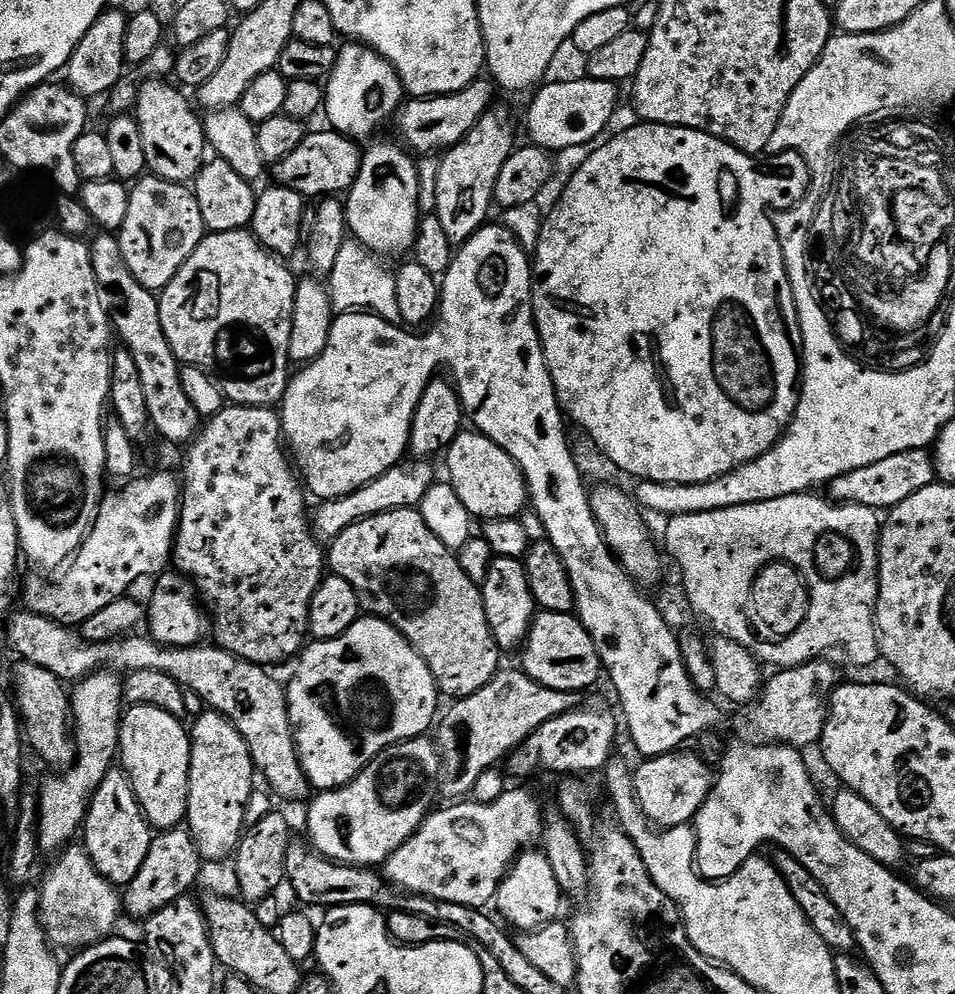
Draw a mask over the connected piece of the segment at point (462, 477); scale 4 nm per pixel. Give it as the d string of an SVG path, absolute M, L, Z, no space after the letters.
M468 431L459 432L446 450L449 476L447 479L458 498L462 498L462 506L466 506L473 518L479 518L481 521L517 519L525 511L530 500L524 471L517 466L516 460L506 449L485 436L483 431Z

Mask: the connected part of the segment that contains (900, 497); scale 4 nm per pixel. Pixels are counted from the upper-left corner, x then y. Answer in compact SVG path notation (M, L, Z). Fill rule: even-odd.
M919 448L902 450L902 454L890 454L890 458L882 458L882 462L862 466L862 470L850 470L829 481L826 492L829 492L827 495L837 504L857 504L877 510L891 510L906 502L910 494L918 494L918 490L937 483L937 480L933 453L928 448Z

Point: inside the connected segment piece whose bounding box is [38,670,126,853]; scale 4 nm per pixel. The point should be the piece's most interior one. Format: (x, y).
(97, 705)

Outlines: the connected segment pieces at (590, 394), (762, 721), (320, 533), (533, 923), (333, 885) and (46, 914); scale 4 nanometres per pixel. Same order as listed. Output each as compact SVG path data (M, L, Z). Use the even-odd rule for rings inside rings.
M636 122L633 128L625 127L616 138L611 139L602 150L591 154L586 162L582 162L580 168L575 169L569 178L569 182L564 186L564 191L559 193L555 204L544 217L542 234L538 238L538 246L534 253L534 263L532 264L532 313L536 319L536 329L540 335L540 344L544 347L544 357L548 372L552 376L552 381L556 387L556 397L560 407L567 419L572 420L577 429L588 435L597 449L604 454L616 468L621 468L624 472L629 472L632 476L637 476L637 481L649 484L697 484L698 482L710 482L717 480L719 476L726 475L730 470L742 466L751 460L757 460L762 454L766 454L771 448L780 441L780 437L788 428L788 423L796 416L796 407L800 401L800 386L802 383L802 373L804 371L804 343L802 342L802 330L800 329L800 319L796 313L796 299L792 293L792 283L788 277L788 267L782 254L780 239L776 233L776 227L772 224L770 207L768 200L792 200L797 199L796 192L788 188L788 184L811 185L812 171L799 152L783 152L781 156L775 157L774 163L777 164L776 176L772 172L763 172L756 165L757 161L745 152L739 152L732 144L726 140L720 140L717 136L711 136L705 132L699 132L693 128L679 128L669 124L649 124L647 122Z
M813 658L801 664L798 672L794 668L782 668L773 673L769 680L767 677L759 698L747 709L748 728L756 735L753 737L760 742L788 744L801 750L808 750L811 744L819 745L832 693L838 687L831 662L828 658Z
M420 458L405 459L395 464L390 470L386 470L386 474L374 478L374 482L356 490L354 494L346 494L337 500L323 501L319 505L320 509L314 512L314 531L317 537L331 542L342 534L342 530L346 530L352 524L357 524L359 520L365 520L383 512L407 508L419 509L420 503L436 482L431 464L433 464L431 461Z
M525 850L516 857L515 864L508 871L508 877L501 882L500 889L496 892L494 908L497 908L495 911L513 929L516 927L520 932L535 932L537 928L545 928L561 919L560 896L562 897L562 889L558 878L554 878L554 870L547 855L540 850Z
M292 843L286 854L286 870L284 871L287 883L289 885L292 883L292 888L302 903L324 904L323 906L337 904L383 906L382 904L391 898L393 889L389 887L385 877L375 867L337 864L335 860L327 860L326 857L321 856L307 843L304 844Z
M69 847L61 856L64 857L45 874L44 884L39 885L40 921L53 949L83 950L115 933L112 931L122 917L122 896L117 885L96 869L84 847Z

